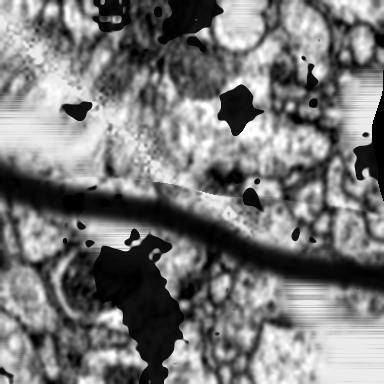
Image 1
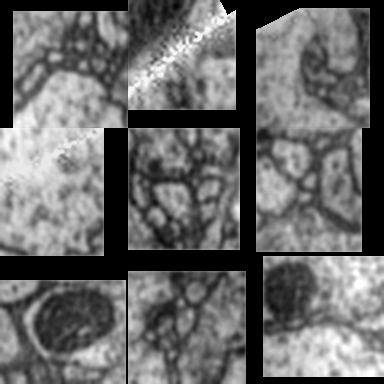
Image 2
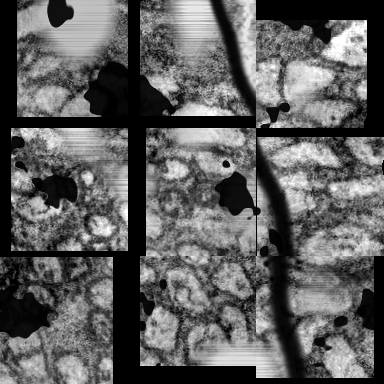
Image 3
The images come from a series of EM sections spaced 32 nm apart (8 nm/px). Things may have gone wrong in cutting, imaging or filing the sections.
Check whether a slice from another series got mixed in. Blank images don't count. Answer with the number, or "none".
3

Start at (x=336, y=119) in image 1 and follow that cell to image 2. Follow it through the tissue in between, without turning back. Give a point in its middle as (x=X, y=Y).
(x=361, y=106)

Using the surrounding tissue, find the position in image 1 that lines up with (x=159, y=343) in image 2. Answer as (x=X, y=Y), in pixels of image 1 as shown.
(x=194, y=313)

